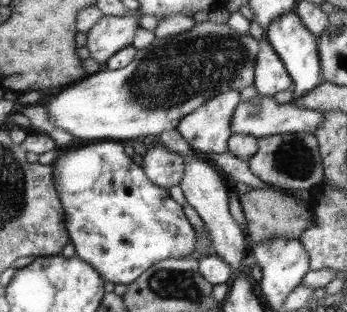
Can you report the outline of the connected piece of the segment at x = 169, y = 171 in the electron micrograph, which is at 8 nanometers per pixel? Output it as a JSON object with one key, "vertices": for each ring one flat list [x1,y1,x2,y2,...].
{"vertices":[[159,143,148,146,148,151,143,155,146,176,158,186,169,189,180,184,186,163,180,153,169,151]]}

